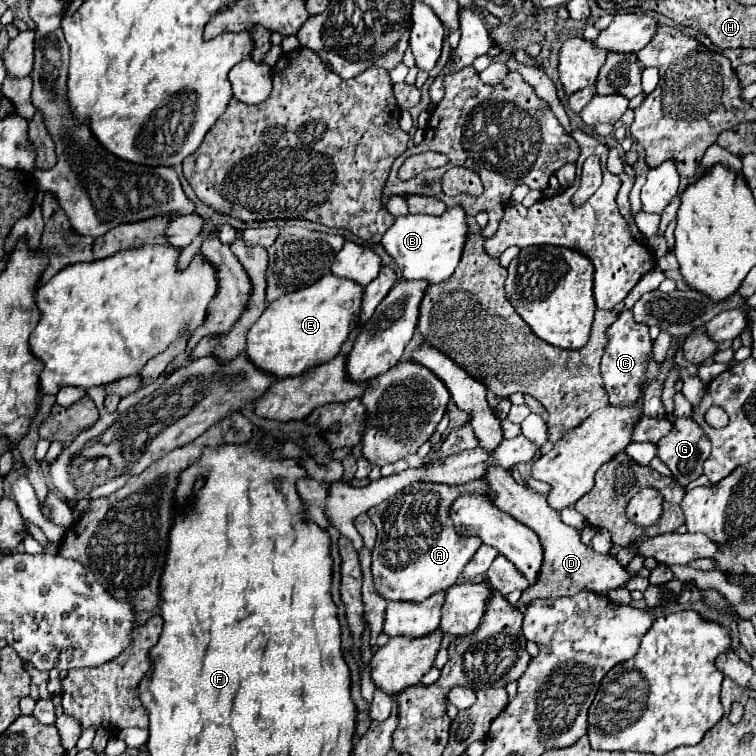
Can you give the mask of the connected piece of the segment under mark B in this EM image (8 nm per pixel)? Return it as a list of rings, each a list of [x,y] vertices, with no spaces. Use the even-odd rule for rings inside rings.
[[[454,206],[448,208],[442,216],[398,216],[380,242],[384,250],[396,260],[404,280],[424,280],[428,284],[440,284],[448,280],[458,266],[462,244],[466,242],[466,232],[466,214],[460,206]]]

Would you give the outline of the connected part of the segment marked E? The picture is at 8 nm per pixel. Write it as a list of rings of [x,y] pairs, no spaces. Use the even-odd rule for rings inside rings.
[[[326,274],[318,284],[280,296],[262,312],[246,334],[246,356],[262,372],[280,378],[300,376],[308,368],[332,360],[356,328],[362,306],[362,286]]]

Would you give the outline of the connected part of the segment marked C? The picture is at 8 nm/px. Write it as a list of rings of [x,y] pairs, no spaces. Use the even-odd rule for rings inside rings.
[[[624,310],[620,318],[608,328],[608,346],[602,356],[600,372],[604,380],[604,390],[610,396],[610,404],[614,406],[634,406],[638,402],[638,392],[646,382],[646,362],[652,352],[652,340],[648,336],[648,326],[638,324],[632,318],[630,310]]]

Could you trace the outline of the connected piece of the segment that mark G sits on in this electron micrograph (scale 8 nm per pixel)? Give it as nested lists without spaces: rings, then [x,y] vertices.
[[[692,418],[674,420],[672,432],[656,446],[656,456],[670,468],[672,478],[682,488],[702,476],[702,464],[710,456],[710,440]]]

